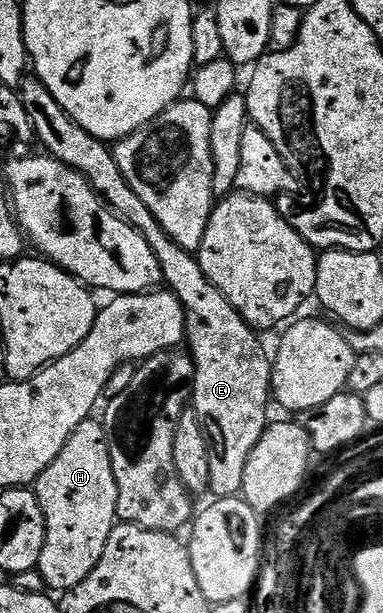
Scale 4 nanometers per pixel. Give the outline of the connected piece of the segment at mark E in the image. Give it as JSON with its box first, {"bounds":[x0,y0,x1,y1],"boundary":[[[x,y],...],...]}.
{"bounds":[20,74,272,497],"boundary":[[[30,74],[22,81],[20,85],[20,95],[22,105],[28,114],[31,126],[34,127],[34,134],[37,143],[42,143],[45,155],[54,160],[64,162],[72,170],[76,170],[92,186],[92,190],[98,197],[104,201],[112,211],[128,226],[132,226],[146,240],[147,246],[156,254],[156,262],[160,262],[162,279],[165,287],[173,292],[176,299],[182,303],[182,309],[186,315],[186,335],[188,337],[188,354],[194,359],[194,383],[192,385],[192,411],[200,418],[200,426],[204,430],[204,438],[208,442],[208,463],[210,469],[210,492],[215,497],[236,496],[241,493],[242,483],[244,482],[244,466],[248,466],[248,458],[252,458],[252,450],[256,450],[256,442],[265,434],[268,423],[266,420],[265,408],[272,400],[272,389],[270,386],[270,370],[272,367],[271,357],[264,354],[264,349],[259,340],[259,333],[251,328],[248,322],[204,278],[204,270],[200,270],[200,262],[195,253],[184,250],[152,218],[152,210],[140,202],[136,190],[128,186],[124,174],[120,174],[120,166],[116,166],[116,158],[112,151],[111,145],[104,140],[98,140],[88,130],[84,130],[73,120],[48,94],[46,87],[40,83],[38,77]]]}

